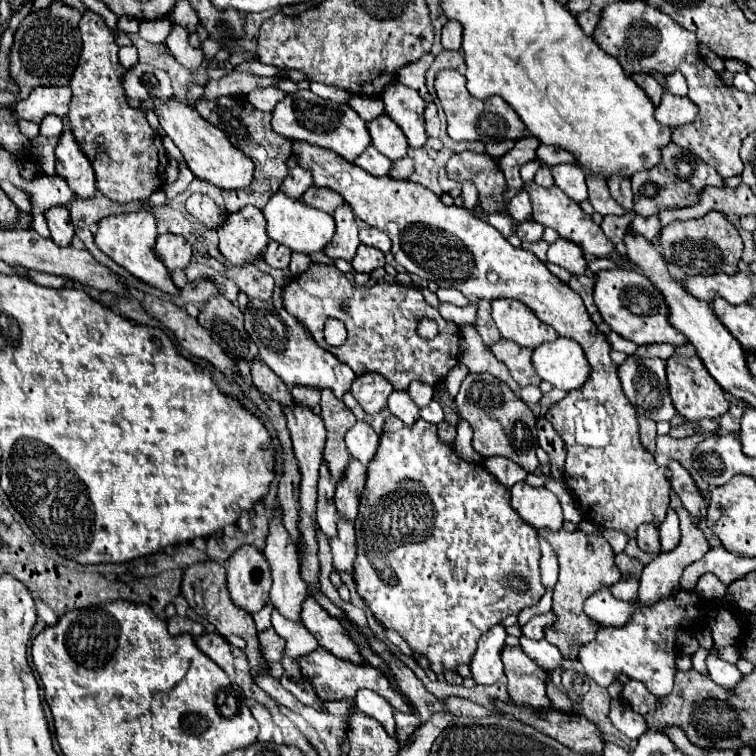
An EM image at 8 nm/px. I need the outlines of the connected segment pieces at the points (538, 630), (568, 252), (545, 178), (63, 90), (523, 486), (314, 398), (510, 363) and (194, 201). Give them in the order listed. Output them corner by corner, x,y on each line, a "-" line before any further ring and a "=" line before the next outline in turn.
550,612
534,616
526,626
522,626
522,636
530,638
530,640
540,640
540,638
544,638
542,628
548,626
548,624
552,624
552,614
=
559,237
548,250
548,262
566,268
572,275
582,275
586,270
586,262
582,258
582,248
574,242
=
540,166
540,170
536,172
534,182
540,184
540,186
544,186
544,188
552,186
552,184
554,184
554,178
552,178
552,170
550,170
550,166
=
38,86
30,92
26,100
16,104
18,118
40,122
46,114
56,114
64,118
68,112
68,102
72,94
68,86
=
516,482
510,488
512,506
518,516
534,528
548,528
552,532
562,528
562,508
558,498
546,488
532,488
526,482
=
294,386
290,392
292,392
294,400
296,400
300,406
316,408
316,406
320,404
320,392
318,392
318,390
308,390
306,386
=
500,338
496,344
490,346
490,352
502,364
506,364
506,368
512,374
512,378
520,386
528,386
528,384
538,386
540,384
540,378
536,378
536,372
532,370
532,362
530,362
532,350
530,348
524,348
524,346
516,344
516,342
512,342
512,340
=
192,194
186,200
186,210
188,210
188,214
198,218
202,224
206,224
212,230
216,230
224,222
218,206
208,196
202,196
202,194

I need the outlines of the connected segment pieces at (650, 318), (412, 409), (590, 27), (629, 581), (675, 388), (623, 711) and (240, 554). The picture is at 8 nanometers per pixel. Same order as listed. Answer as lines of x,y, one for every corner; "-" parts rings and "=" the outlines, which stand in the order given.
612,268
612,270
598,272
594,302
604,322
610,326
610,330
638,346
666,342
678,348
678,346
688,344
688,338
684,338
684,334
674,330
672,324
668,322
668,304
664,296
642,272
632,272
624,268
=
392,392
388,398
388,410
408,426
412,426
420,418
420,408
412,402
408,392
=
586,10
586,12
576,14
576,20
578,20
578,26
584,30
584,34
586,34
586,36
592,36
592,32
594,32
600,16
594,14
594,12
590,12
590,10
=
622,578
618,584
612,586
612,594
616,594
616,598
634,598
636,596
636,586
638,586
638,580
634,578
=
674,354
672,358
666,360
666,372
668,372
668,390
670,398
676,406
676,410
686,418
686,420
702,420
702,418
720,418
722,414
728,412
728,396
716,382
712,382
712,376
708,370
704,370
704,364
698,356
686,358
680,354
=
622,700
612,702
610,720
628,738
640,738
644,734
644,730
646,730
644,718
640,718
638,714
632,714
632,710
628,710
628,706
=
244,544
230,554
228,590
234,604
254,614
266,606
270,586
270,566
256,546

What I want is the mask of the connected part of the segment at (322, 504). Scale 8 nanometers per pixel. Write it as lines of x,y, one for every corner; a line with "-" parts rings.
322,462
320,466
320,480
318,480
318,526
328,540
336,536
336,506
334,506
334,488
336,482
328,474
328,466

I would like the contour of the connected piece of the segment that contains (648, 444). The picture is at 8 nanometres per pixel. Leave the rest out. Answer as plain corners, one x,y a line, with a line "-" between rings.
640,418
638,424
640,424
640,442
642,442
642,446
650,454
654,454
656,452
656,424
648,422
648,418

